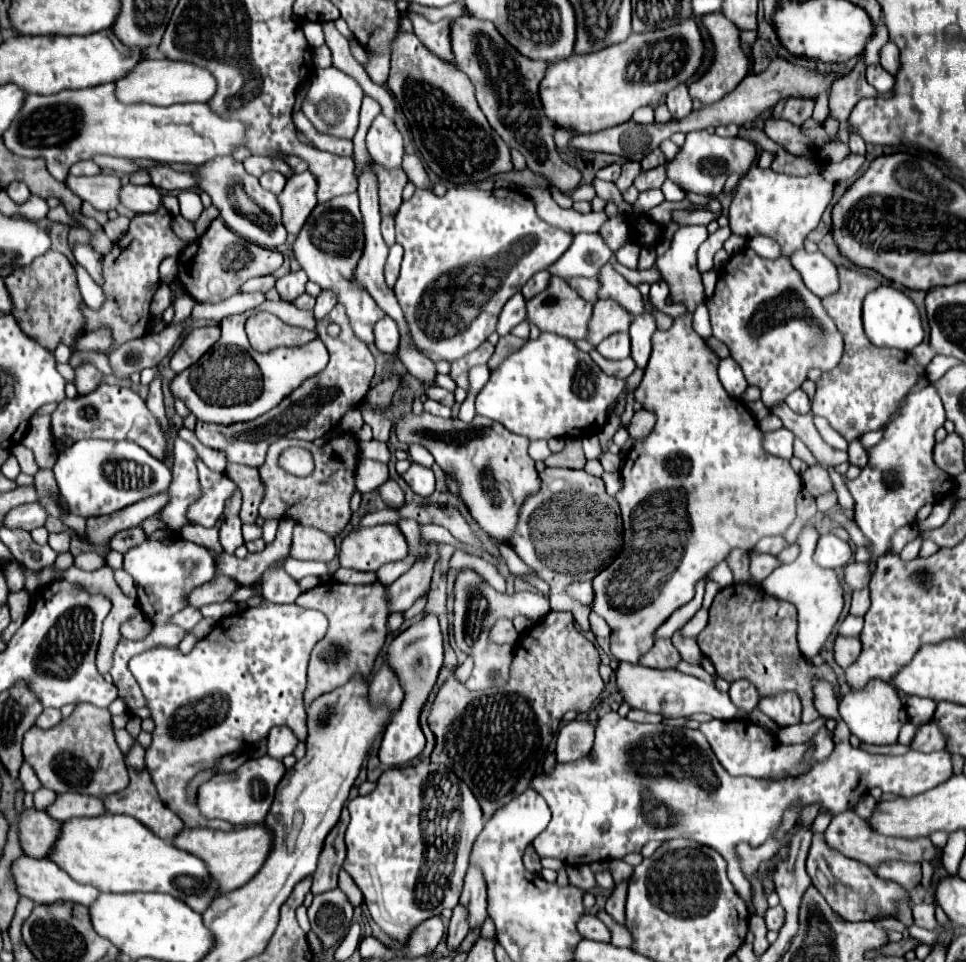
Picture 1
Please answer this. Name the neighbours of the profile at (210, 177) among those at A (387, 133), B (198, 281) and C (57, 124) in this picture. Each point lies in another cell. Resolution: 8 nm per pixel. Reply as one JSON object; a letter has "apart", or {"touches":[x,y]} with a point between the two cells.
{"A":"apart","B":{"touches":[243,237]},"C":{"touches":[213,159]}}

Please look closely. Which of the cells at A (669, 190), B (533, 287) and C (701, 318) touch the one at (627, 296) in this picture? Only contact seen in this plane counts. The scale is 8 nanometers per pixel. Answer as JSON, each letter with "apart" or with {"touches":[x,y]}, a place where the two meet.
{"A":"apart","B":"apart","C":"apart"}

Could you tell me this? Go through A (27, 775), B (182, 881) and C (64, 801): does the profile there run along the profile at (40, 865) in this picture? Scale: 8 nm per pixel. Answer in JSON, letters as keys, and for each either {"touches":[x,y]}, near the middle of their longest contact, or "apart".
{"A":"apart","B":{"touches":[72,877]},"C":"apart"}

